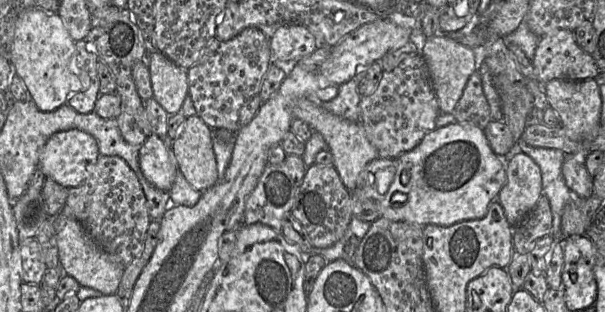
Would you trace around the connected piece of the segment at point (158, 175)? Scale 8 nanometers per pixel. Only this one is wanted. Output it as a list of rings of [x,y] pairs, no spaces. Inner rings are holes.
[[[152,134],[140,147],[139,166],[149,183],[157,189],[170,191],[177,174],[177,166],[168,154],[165,139]]]

